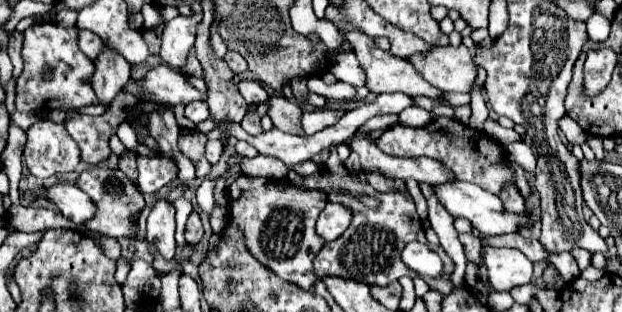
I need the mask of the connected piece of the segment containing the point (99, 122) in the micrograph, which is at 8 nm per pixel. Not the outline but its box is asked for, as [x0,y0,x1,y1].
[66,93,138,165]

